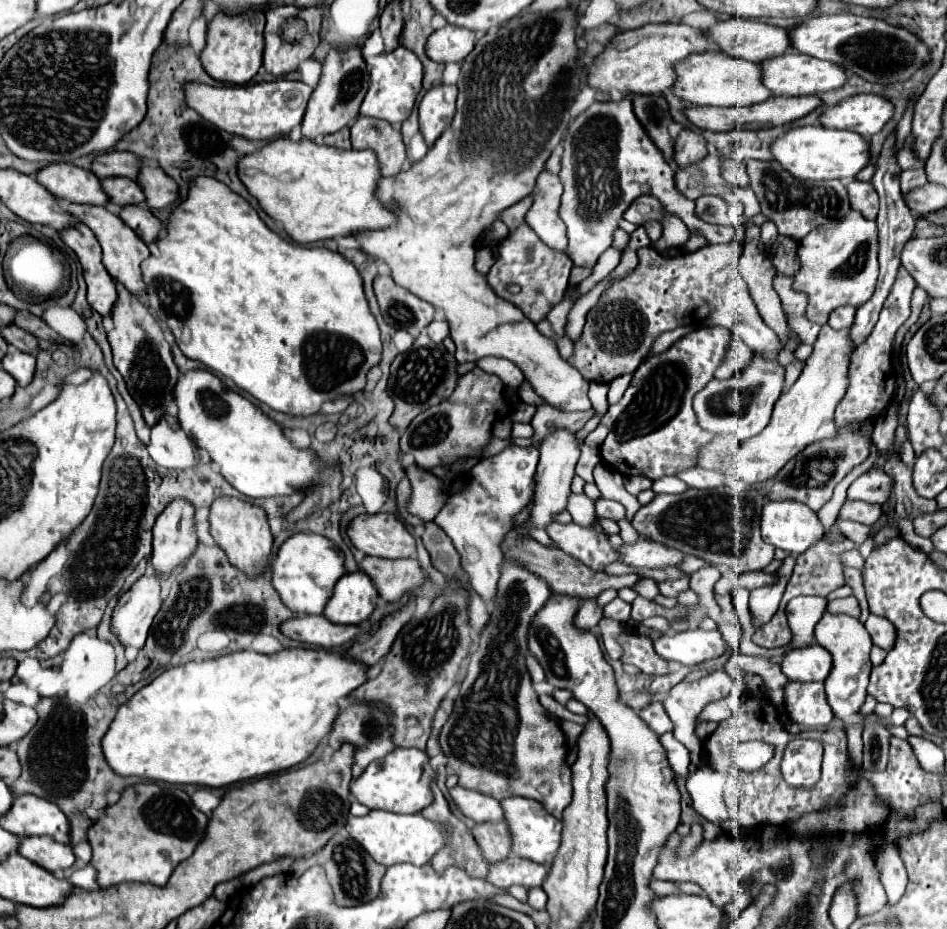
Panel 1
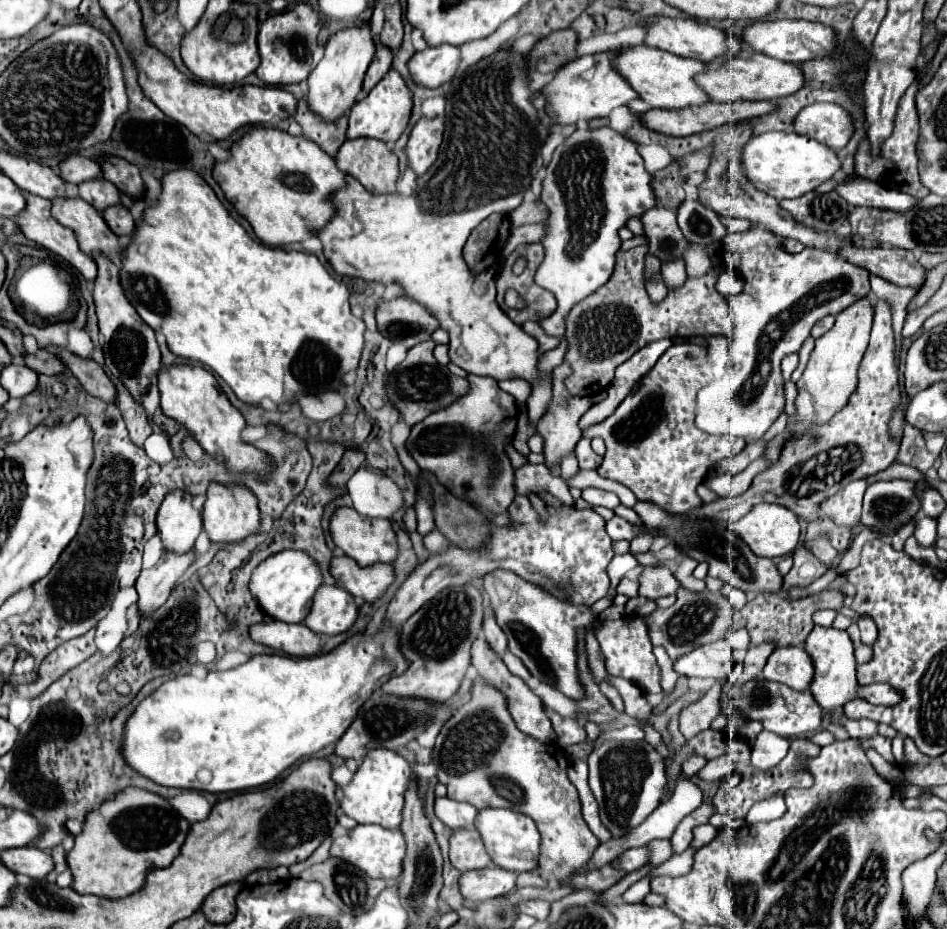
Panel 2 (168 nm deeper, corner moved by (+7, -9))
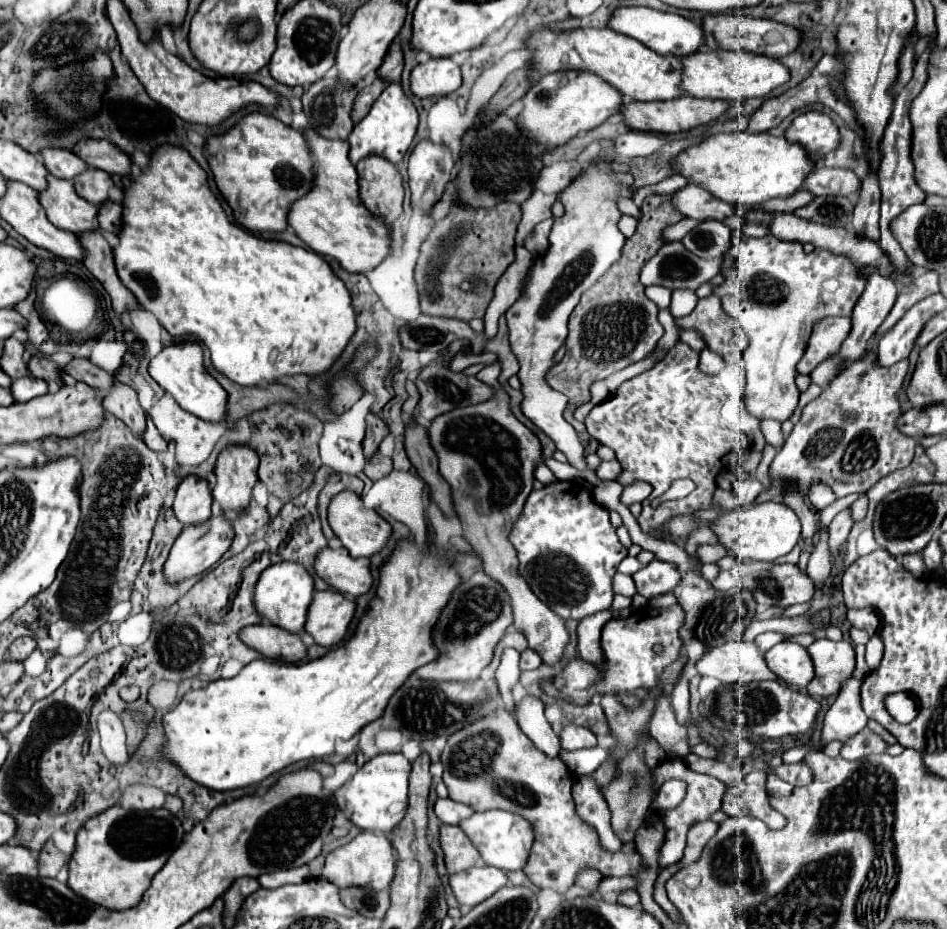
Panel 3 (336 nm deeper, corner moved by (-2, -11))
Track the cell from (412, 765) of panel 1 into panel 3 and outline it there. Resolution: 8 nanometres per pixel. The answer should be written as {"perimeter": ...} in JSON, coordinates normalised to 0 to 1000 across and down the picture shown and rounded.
{"perimeter":[[[402,811],[390,817],[371,841],[354,851],[358,871],[364,873],[369,884],[385,895],[415,895],[430,875],[430,847],[432,847],[434,819],[426,811]]]}

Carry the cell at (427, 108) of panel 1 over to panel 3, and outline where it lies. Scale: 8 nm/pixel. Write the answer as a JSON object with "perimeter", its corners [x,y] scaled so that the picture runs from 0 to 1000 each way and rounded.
{"perimeter":[[[447,150],[438,156],[432,167],[432,201],[434,201],[434,219],[442,221],[447,227],[453,227],[468,210],[470,199],[476,195],[478,167],[476,160],[468,154],[459,154],[455,150]]]}

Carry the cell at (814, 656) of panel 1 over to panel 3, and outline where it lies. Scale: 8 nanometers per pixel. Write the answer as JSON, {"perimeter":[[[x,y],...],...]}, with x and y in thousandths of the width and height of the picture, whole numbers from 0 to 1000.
{"perimeter":[[[823,692],[808,703],[810,718],[833,740],[850,744],[854,733],[861,729],[859,712],[850,696],[842,692]]]}

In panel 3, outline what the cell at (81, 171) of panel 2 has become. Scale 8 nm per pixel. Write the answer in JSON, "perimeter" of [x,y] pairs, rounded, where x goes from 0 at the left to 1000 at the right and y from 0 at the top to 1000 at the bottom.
{"perimeter":[[[52,158],[52,160],[45,160],[43,167],[45,167],[45,175],[50,184],[60,193],[79,193],[92,182],[92,175],[83,171],[83,167],[71,160]]]}

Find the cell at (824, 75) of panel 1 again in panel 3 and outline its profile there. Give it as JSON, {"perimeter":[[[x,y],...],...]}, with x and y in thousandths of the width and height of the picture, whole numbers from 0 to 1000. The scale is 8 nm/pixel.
{"perimeter":[[[747,53],[740,59],[728,59],[728,64],[719,64],[723,68],[723,100],[740,107],[772,107],[772,109],[789,109],[795,104],[810,104],[825,91],[835,85],[833,74],[810,59],[797,59],[789,55],[770,55],[770,53]]]}

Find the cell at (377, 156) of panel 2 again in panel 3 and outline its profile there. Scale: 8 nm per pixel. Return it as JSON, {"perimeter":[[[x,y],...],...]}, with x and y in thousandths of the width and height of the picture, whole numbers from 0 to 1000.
{"perimeter":[[[388,167],[377,175],[379,206],[385,221],[413,242],[426,229],[426,193],[419,180],[402,167]]]}

